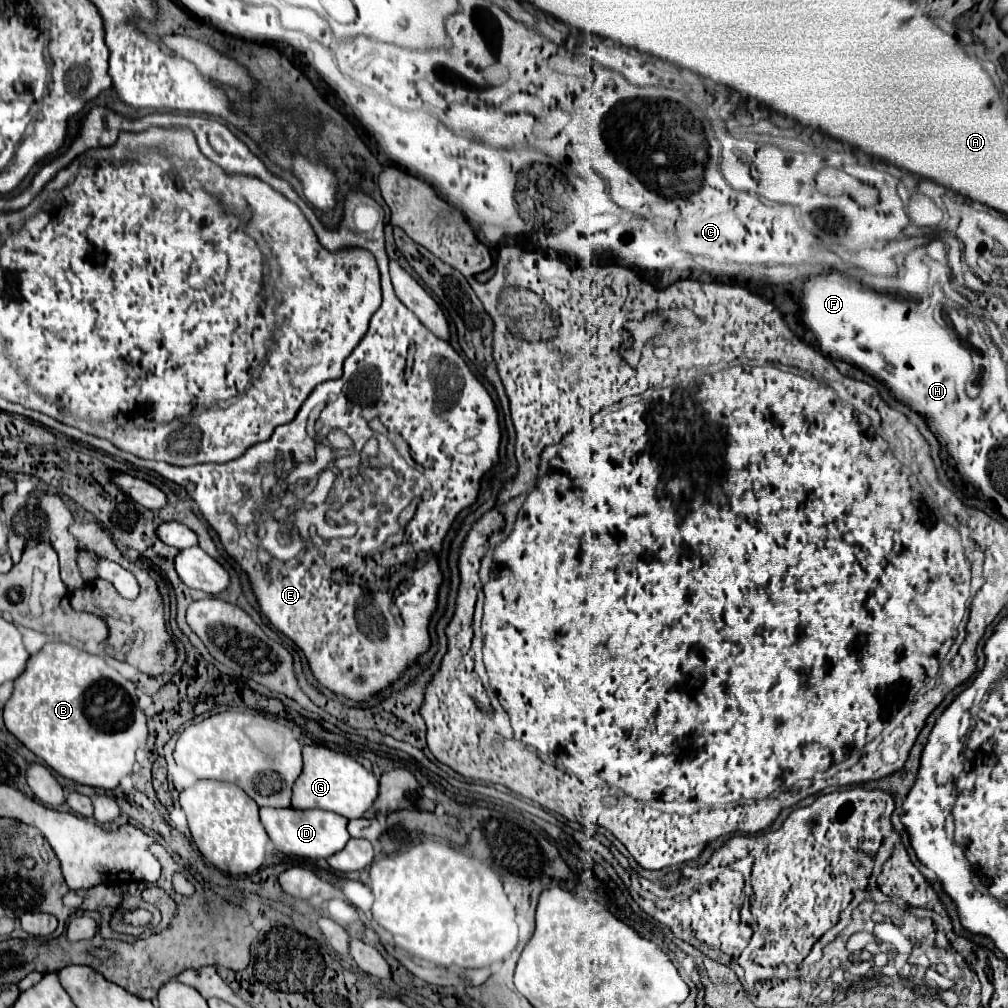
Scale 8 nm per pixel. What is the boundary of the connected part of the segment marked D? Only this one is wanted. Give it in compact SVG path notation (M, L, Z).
M261 808L261 824L265 826L271 842L283 854L293 854L301 858L329 858L343 850L351 838L347 832L347 818L327 812L327 810L295 810L295 808Z

